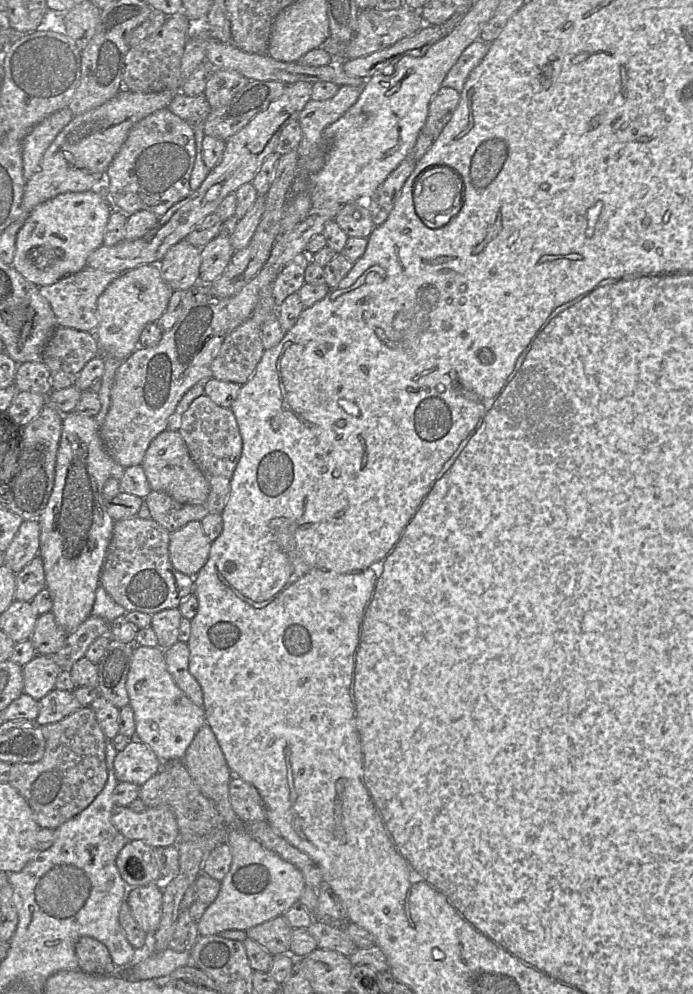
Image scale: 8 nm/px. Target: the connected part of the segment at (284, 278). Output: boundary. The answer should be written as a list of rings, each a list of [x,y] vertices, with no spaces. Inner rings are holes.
[[[298,254],[272,283],[272,295],[277,306],[291,294],[297,293],[305,283],[305,270],[310,263],[309,255]]]

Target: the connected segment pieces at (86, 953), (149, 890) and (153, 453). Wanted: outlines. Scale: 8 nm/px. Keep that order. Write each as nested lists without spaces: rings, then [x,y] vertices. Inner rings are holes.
[[[81,937],[75,944],[75,954],[79,968],[93,975],[117,974],[107,947],[100,941],[88,937]]]
[[[162,883],[129,888],[125,898],[139,927],[151,936],[158,928],[162,917]]]
[[[167,429],[157,435],[146,450],[141,466],[153,491],[164,492],[182,504],[201,505],[206,502],[209,482],[191,458],[178,431]]]

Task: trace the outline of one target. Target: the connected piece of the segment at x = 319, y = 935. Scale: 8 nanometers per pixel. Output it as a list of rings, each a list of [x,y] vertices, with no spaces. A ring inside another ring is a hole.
[[[314,921],[306,929],[316,940],[317,947],[320,949],[334,950],[347,957],[359,949],[347,933],[339,928]]]

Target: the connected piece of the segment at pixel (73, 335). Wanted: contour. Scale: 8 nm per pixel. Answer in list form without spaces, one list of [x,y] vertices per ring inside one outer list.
[[[57,326],[41,358],[50,370],[52,390],[73,386],[85,364],[97,356],[100,352],[94,333]]]

